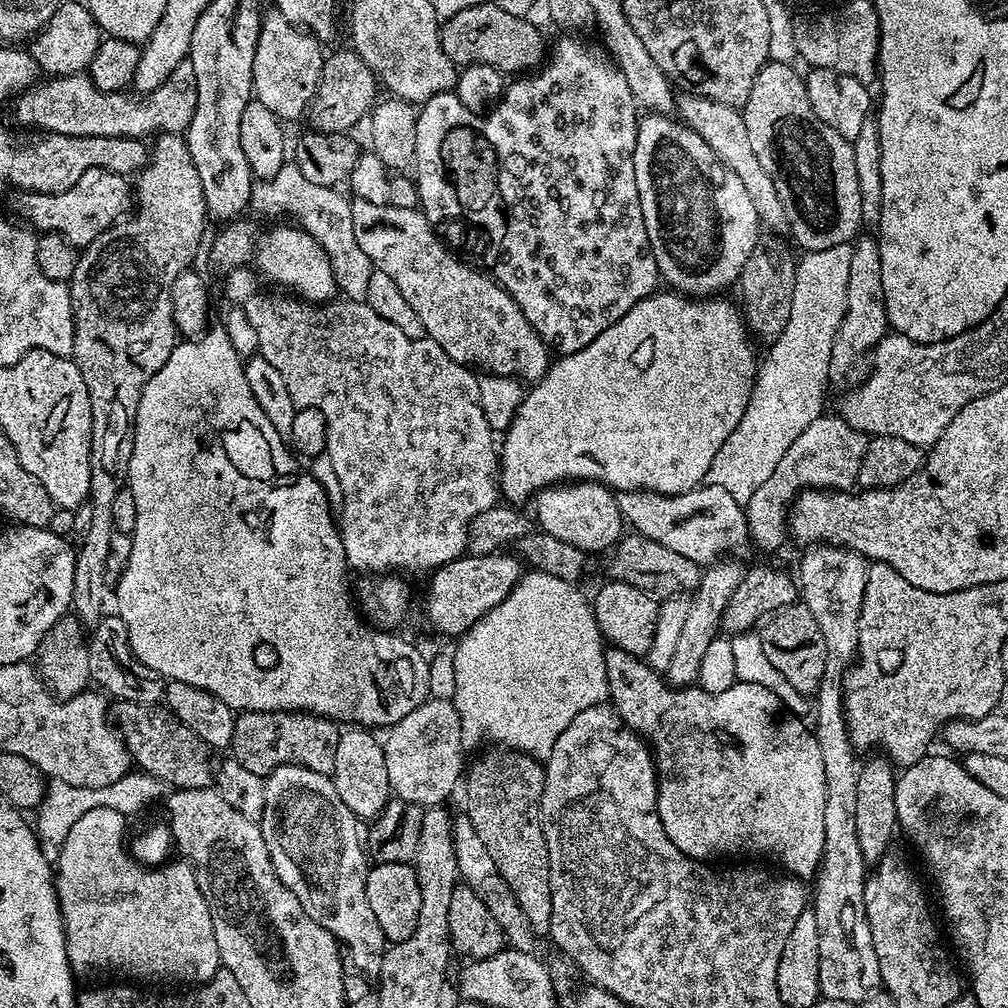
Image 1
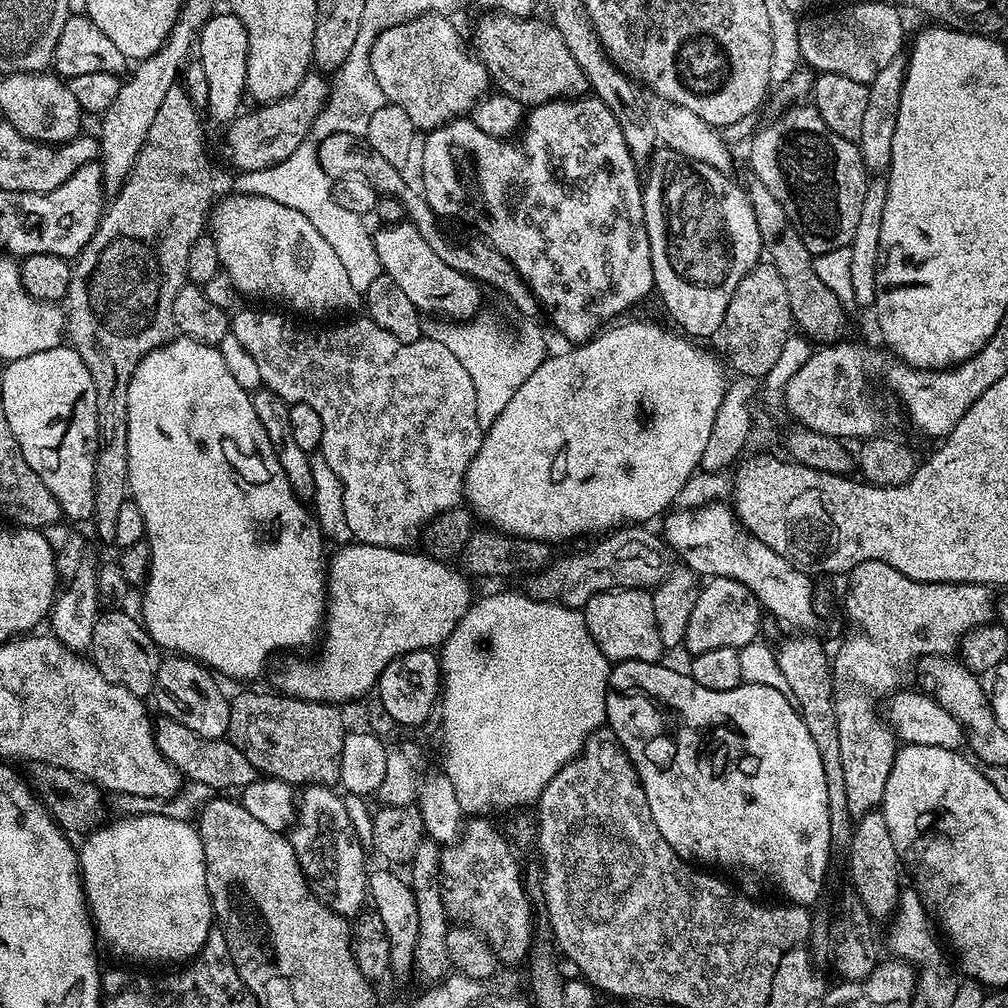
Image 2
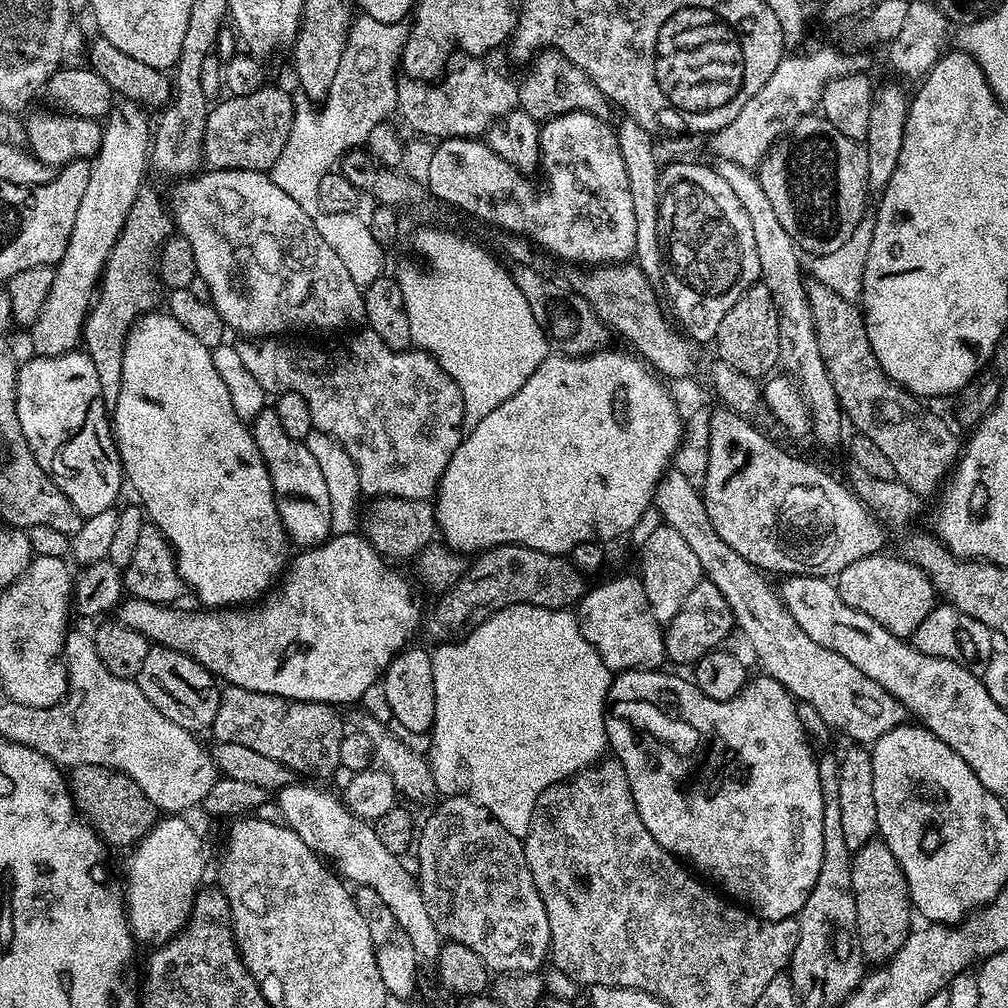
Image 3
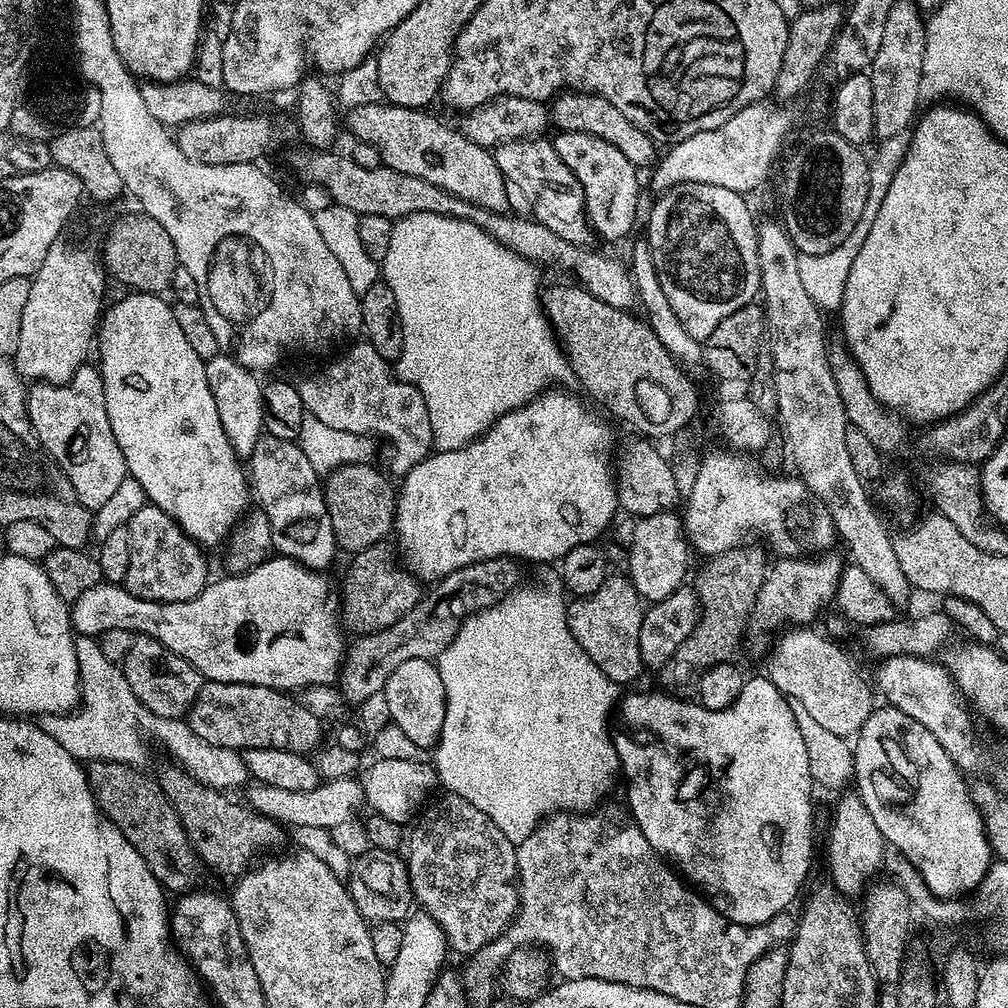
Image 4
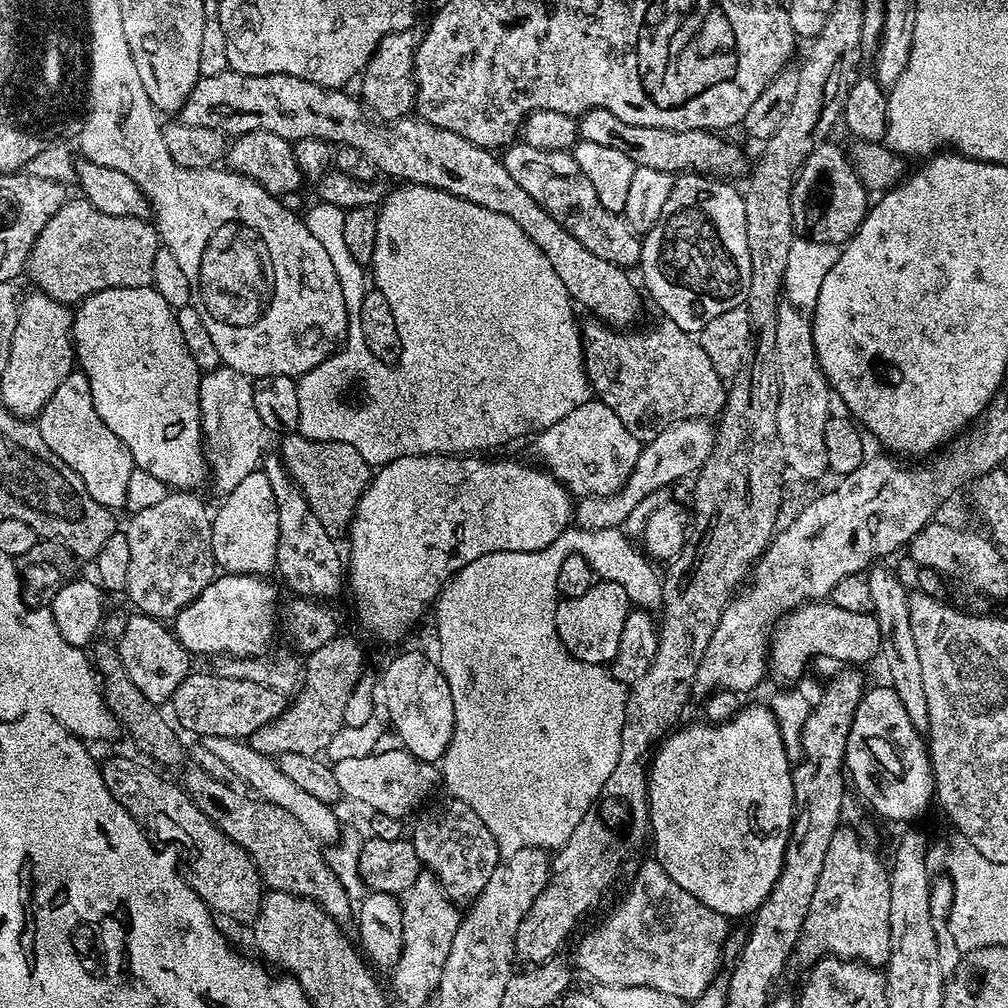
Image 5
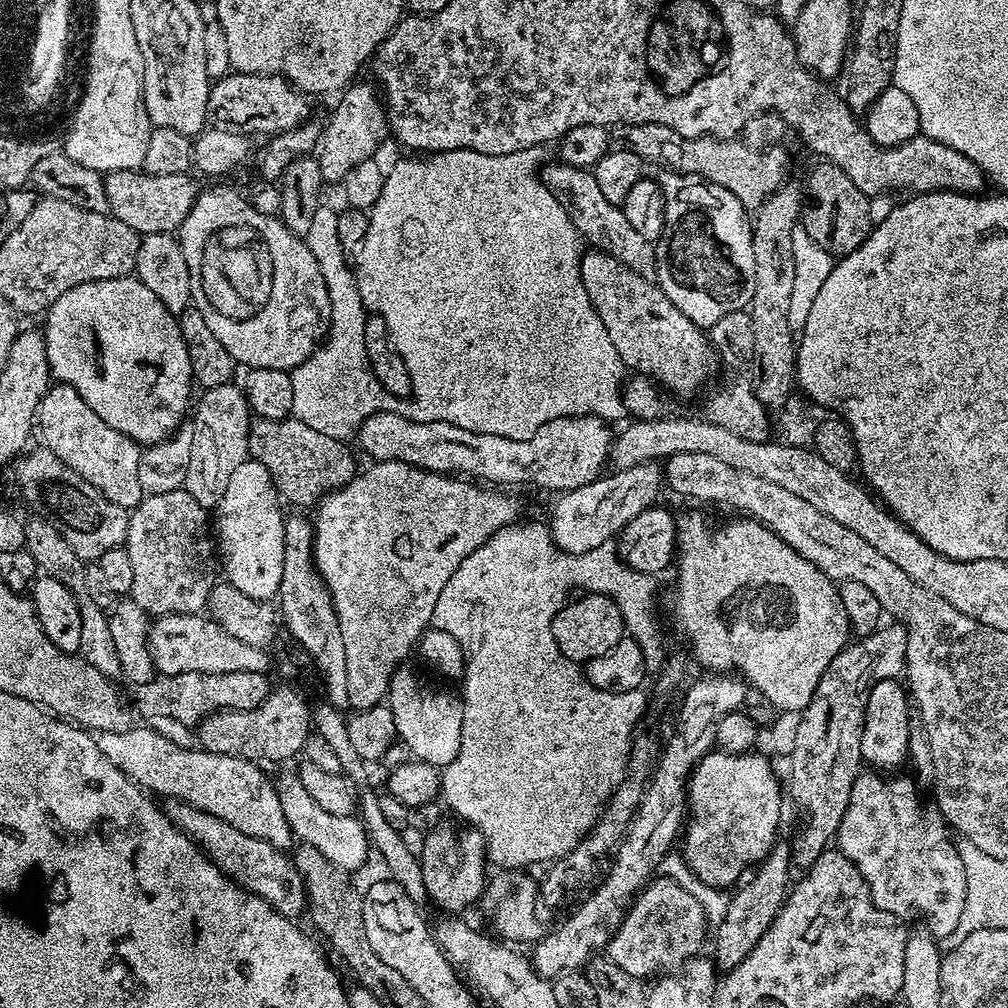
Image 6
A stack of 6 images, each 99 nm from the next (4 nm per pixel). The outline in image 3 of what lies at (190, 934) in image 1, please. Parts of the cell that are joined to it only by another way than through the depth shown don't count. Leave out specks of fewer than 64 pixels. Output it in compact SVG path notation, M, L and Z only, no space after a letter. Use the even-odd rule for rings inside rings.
M168 814L157 819L155 826L127 853L128 869L124 872L122 896L126 901L128 927L137 941L145 940L151 946L159 946L165 940L172 939L184 927L188 915L192 913L194 898L202 887L200 879L204 876L204 844L184 819L180 814Z

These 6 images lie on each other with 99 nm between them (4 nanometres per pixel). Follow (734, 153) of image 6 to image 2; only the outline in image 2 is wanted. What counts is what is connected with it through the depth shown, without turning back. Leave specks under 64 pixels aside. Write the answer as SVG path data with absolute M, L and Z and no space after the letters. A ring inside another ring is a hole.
M489 11L472 28L471 51L482 62L489 81L523 106L583 97L589 87L582 66L574 62L574 54L570 54L558 30L547 19L536 19Z

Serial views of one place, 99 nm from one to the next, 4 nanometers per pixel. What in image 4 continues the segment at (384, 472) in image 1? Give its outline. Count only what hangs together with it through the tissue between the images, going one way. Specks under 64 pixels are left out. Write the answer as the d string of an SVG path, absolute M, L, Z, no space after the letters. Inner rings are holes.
M367 342L355 344L353 343L347 349L349 352L345 356L338 357L333 364L326 365L321 372L316 372L313 376L304 376L298 380L296 389L304 403L305 413L318 418L318 422L322 422L326 426L334 426L334 430L339 432L375 438L377 441L385 440L388 443L388 449L384 452L385 458L388 459L389 469L387 468L387 471L393 477L402 478L433 451L428 407L420 391L410 382L401 380L396 375L393 365L389 361L383 360L372 344Z

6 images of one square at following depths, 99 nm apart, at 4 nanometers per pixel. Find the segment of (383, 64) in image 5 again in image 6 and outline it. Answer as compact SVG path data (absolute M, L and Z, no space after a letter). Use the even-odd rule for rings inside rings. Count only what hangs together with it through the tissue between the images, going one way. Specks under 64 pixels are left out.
M353 82L339 93L336 105L332 108L332 117L329 118L328 124L323 125L320 142L314 149L314 155L318 166L322 170L322 178L329 185L339 185L345 178L346 174L350 174L350 170L354 170L354 166L358 166L358 162L366 162L373 159L377 155L376 151L380 148L380 143L385 139L389 139L388 130L388 114L384 106L381 93L377 91L371 83L360 84L361 82Z

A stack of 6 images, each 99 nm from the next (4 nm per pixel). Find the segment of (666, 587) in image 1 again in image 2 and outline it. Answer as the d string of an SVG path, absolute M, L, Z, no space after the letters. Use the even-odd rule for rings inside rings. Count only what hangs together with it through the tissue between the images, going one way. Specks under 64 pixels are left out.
M630 524L605 535L594 548L588 548L585 552L576 552L573 556L557 555L548 567L527 577L527 595L548 604L583 610L594 594L618 588L653 589L667 575L668 565L661 537L646 528L649 527Z

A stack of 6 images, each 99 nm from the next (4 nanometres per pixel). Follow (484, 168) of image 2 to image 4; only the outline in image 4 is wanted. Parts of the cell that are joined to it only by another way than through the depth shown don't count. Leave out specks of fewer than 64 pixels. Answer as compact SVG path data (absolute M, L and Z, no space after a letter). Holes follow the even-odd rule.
M560 132L557 137L554 143L562 162L573 171L585 192L585 210L592 231L600 240L614 242L614 232L622 232L626 214L631 212L633 181L638 177L638 168L602 138L577 132Z

